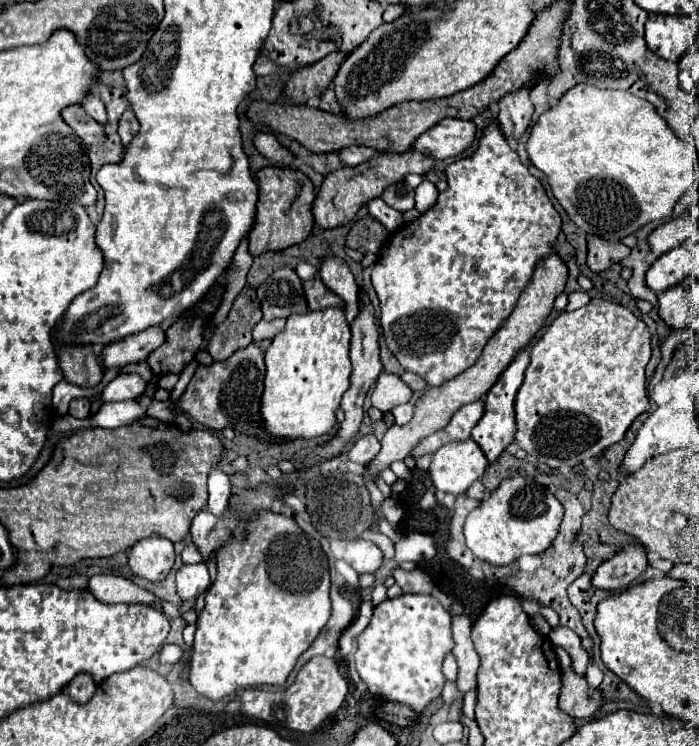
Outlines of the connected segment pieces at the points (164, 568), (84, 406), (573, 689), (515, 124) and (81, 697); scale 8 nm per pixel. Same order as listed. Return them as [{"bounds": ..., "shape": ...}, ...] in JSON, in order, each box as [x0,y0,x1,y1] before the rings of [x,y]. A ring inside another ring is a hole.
[{"bounds":[127,536,175,580],"shape":[[[151,536],[135,542],[127,554],[127,564],[135,576],[163,580],[175,562],[173,544],[165,538]]]},{"bounds":[69,398,91,418],"shape":[[[79,398],[79,400],[73,400],[71,404],[69,404],[69,414],[73,416],[73,418],[87,418],[89,416],[89,406],[91,406],[91,402],[87,400],[87,398]]]},{"bounds":[559,670,603,718],"shape":[[[563,670],[563,686],[559,696],[559,706],[563,712],[575,718],[591,718],[599,712],[603,704],[601,688],[593,688],[587,684],[583,676],[575,670]]]},{"bounds":[497,88,533,140],"shape":[[[521,88],[517,92],[511,92],[507,96],[503,96],[499,102],[499,116],[497,116],[497,122],[501,126],[501,132],[503,136],[509,140],[519,140],[529,122],[531,122],[531,116],[533,116],[533,104],[529,100],[529,90],[527,88]]]},{"bounds":[67,674,95,704],"shape":[[[77,674],[71,682],[69,682],[69,686],[67,686],[67,694],[69,694],[69,698],[73,700],[73,702],[77,702],[77,704],[83,704],[83,702],[87,702],[91,696],[93,696],[93,692],[95,692],[95,682],[93,682],[93,678],[89,676],[89,674]]]}]

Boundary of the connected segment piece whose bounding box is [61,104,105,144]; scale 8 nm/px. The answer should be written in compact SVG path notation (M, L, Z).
M79 104L65 106L61 110L61 118L75 130L75 134L85 142L85 144L101 144L105 134L103 126L97 124Z

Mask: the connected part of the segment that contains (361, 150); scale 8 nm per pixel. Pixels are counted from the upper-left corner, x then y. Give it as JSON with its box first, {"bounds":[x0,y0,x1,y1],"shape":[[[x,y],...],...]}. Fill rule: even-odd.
{"bounds":[337,146,375,166],"shape":[[[347,146],[347,148],[341,148],[337,152],[339,160],[347,166],[357,166],[357,164],[369,160],[373,154],[375,154],[375,150],[367,148],[367,146]]]}

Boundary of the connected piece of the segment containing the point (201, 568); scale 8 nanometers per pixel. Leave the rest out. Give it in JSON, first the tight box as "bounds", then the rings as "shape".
{"bounds":[177,562,209,600],"shape":[[[205,562],[183,564],[177,570],[177,594],[181,600],[193,600],[209,586],[209,570]]]}

